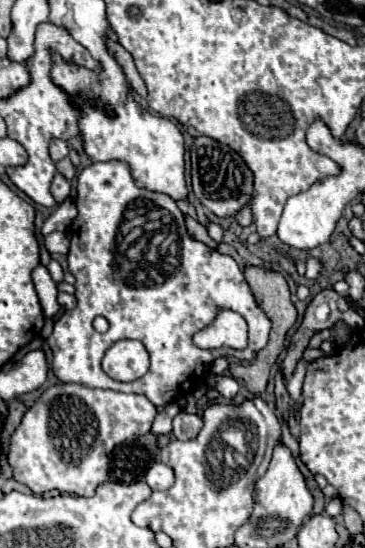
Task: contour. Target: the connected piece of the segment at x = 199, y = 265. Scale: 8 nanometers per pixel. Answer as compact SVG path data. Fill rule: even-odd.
M96 161L96 163L90 163L88 167L84 167L84 169L78 173L78 187L76 187L76 191L78 191L78 193L76 193L76 201L74 201L74 203L76 203L76 207L78 207L78 217L74 219L72 231L70 231L68 267L70 267L72 275L76 277L76 285L74 285L74 287L76 287L76 293L74 293L74 295L76 295L76 299L78 299L78 305L76 305L76 309L64 311L64 313L60 315L60 319L54 323L52 335L46 339L46 343L50 345L50 349L52 349L52 345L54 345L54 349L52 349L52 355L54 355L54 359L52 359L52 371L54 371L54 375L56 375L62 383L78 383L78 385L84 385L84 387L100 387L100 389L112 389L112 391L124 391L124 393L142 393L142 395L146 395L156 407L160 407L160 405L168 405L172 399L178 399L178 397L186 395L192 387L196 387L198 383L202 383L202 381L204 381L202 377L208 373L208 369L212 367L214 359L218 359L218 357L222 357L222 355L236 355L238 359L250 361L262 347L266 347L266 343L268 343L268 331L270 331L270 319L266 317L264 309L258 305L258 301L256 301L256 297L254 297L254 293L252 293L252 289L250 289L250 285L248 285L248 281L244 279L242 269L238 267L238 263L236 263L230 255L222 255L222 253L218 253L216 249L210 249L210 247L202 245L200 241L194 241L194 239L188 235L186 225L184 225L184 215L182 215L182 211L178 209L178 205L174 203L174 199L170 199L170 197L164 195L164 193L154 193L154 191L148 191L148 189L144 189L144 187L138 187L136 181L134 181L132 175L130 175L130 167L128 167L124 161ZM222 309L236 311L236 313L240 313L240 315L246 319L246 323L248 323L248 347L246 347L246 349L242 349L242 351L236 351L236 349L230 349L230 347L200 349L198 345L194 345L194 341L192 341L194 333L198 333L198 331L202 331L206 325L210 325L210 323L214 321L214 317L218 317L218 313L220 313ZM96 315L106 317L106 321L110 323L110 329L108 329L104 335L98 333L98 331L94 331L94 327L92 327L92 321L94 321ZM120 339L138 339L138 341L144 343L146 351L150 353L150 369L148 369L148 373L146 373L144 377L136 379L136 381L130 381L130 383L122 383L122 381L110 379L110 377L102 371L102 367L100 367L100 361L102 361L102 357L104 357L104 351L106 351L110 345L114 345L116 341L120 341Z

